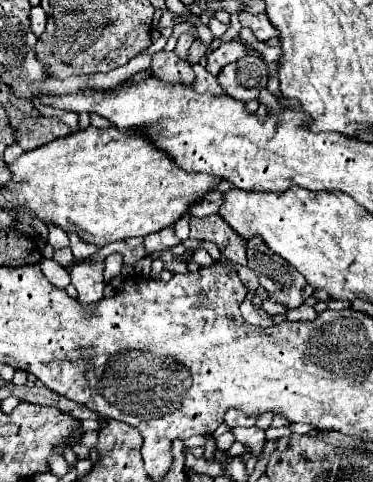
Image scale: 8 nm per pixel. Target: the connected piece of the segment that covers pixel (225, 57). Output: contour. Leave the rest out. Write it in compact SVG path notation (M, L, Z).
M230 40L220 44L216 50L210 52L208 62L206 62L206 70L214 76L220 74L220 70L230 64L230 62L238 62L242 56L248 54L248 48L240 42L240 40Z

